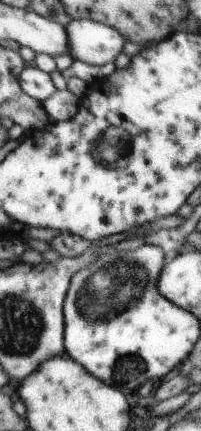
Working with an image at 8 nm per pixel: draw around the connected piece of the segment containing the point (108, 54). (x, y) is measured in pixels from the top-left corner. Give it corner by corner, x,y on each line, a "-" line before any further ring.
75,19
66,29
73,59
93,66
105,66
124,52
126,38
108,24
93,19

